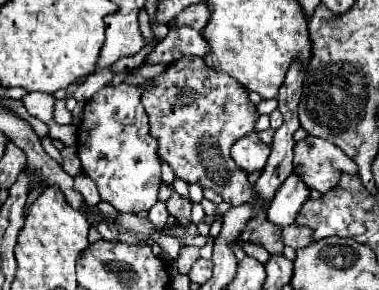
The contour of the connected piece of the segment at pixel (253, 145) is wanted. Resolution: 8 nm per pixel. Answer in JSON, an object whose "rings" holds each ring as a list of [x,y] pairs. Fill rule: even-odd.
{"rings":[[[253,132],[233,144],[231,158],[237,162],[239,168],[243,168],[245,172],[251,174],[251,172],[261,172],[269,152],[271,152],[271,148],[259,140],[257,132]]]}

